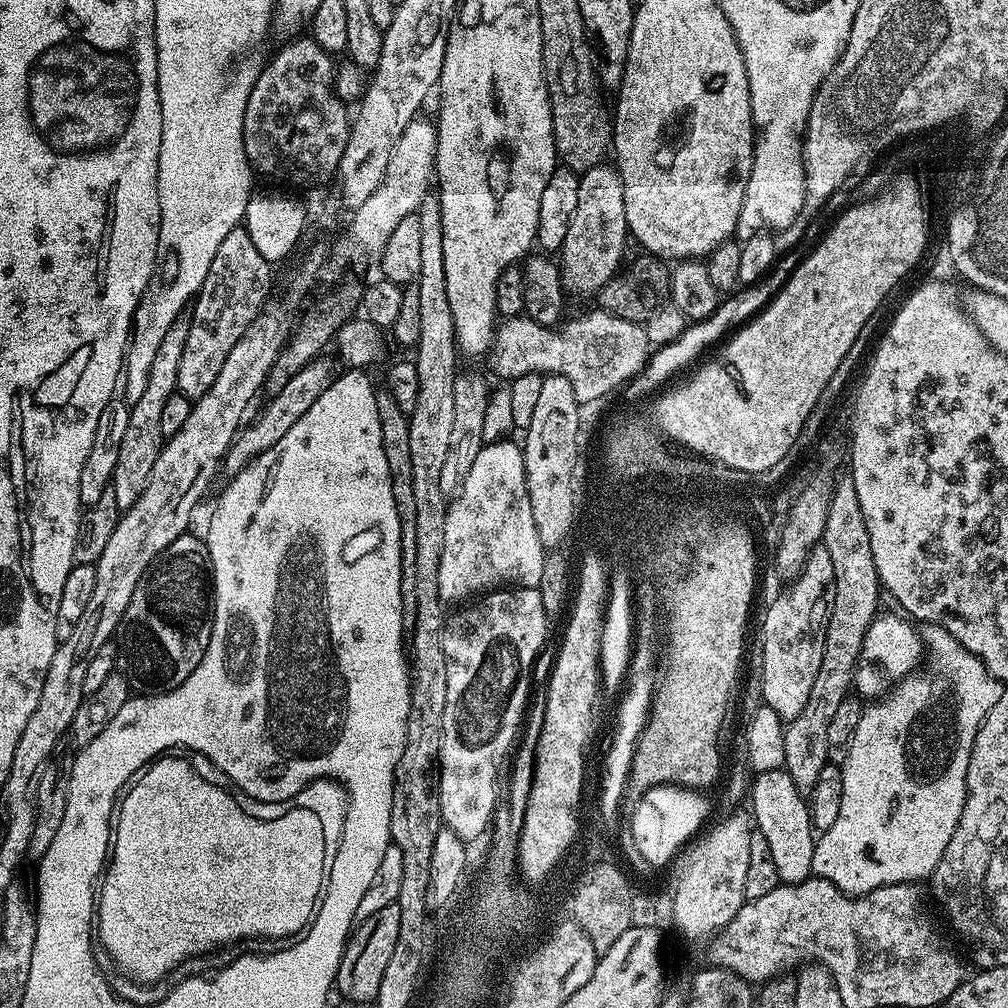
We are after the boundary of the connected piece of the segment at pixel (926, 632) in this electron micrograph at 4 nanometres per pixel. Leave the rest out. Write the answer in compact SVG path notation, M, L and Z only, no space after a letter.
M924 624L923 627L919 629L918 633L919 639L922 641L922 667L919 670L912 672L911 675L904 677L904 679L896 684L895 687L893 687L883 698L873 699L871 703L865 707L862 718L858 718L858 730L854 730L854 738L848 744L848 747L842 756L842 767L844 769L844 773L842 774L842 806L838 810L838 819L834 821L834 826L830 826L830 830L826 830L816 836L816 849L814 850L814 862L812 863L812 876L830 881L834 886L838 886L838 890L847 892L850 896L865 896L867 892L873 892L874 890L885 888L891 884L921 882L920 880L927 881L929 877L931 877L932 871L938 866L938 862L946 850L946 846L950 846L950 838L954 838L954 830L960 825L962 810L964 809L966 794L968 793L966 790L966 770L970 766L970 754L972 753L972 747L974 746L974 738L980 729L980 723L982 723L983 720L990 714L990 710L994 710L994 706L998 702L998 698L1002 698L1002 694L1006 691L1005 685L1001 683L1001 681L996 680L995 677L988 672L986 665L984 665L977 656L970 654L970 650L966 650L966 646L962 646L959 642L957 642L954 637L951 636L942 626L938 626L937 624Z

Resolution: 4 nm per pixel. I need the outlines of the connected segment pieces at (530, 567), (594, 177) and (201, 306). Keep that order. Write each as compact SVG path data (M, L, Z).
M512 438L485 443L478 458L474 458L474 466L470 466L470 474L466 474L458 491L451 497L446 528L442 534L442 556L438 562L438 594L441 601L464 600L467 596L475 597L505 586L538 588L546 551L537 536L531 514L523 454L523 447L517 441L515 444Z
M601 162L595 168L586 170L580 176L578 186L578 206L574 206L574 218L570 218L570 230L566 230L566 242L562 242L558 253L558 266L563 279L564 291L567 295L595 295L615 276L621 267L620 260L624 256L624 243L629 243L630 233L626 222L626 202L622 178L615 167Z
M244 226L226 234L222 246L218 246L218 254L214 254L214 262L210 262L206 282L202 282L190 308L190 335L186 337L186 350L182 350L182 362L178 365L176 386L179 395L195 402L214 386L214 378L218 378L230 350L234 350L238 338L246 334L246 326L254 322L269 299L272 268L273 265L258 252Z

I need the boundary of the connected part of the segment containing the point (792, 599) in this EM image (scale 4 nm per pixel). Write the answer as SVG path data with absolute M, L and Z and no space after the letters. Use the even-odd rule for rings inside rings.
M817 546L808 554L808 560L800 570L798 579L790 592L784 592L764 612L764 641L760 644L760 692L764 695L763 703L782 721L790 721L802 714L802 706L806 706L806 698L810 698L810 689L814 687L814 678L818 678L818 666L822 666L822 646L826 642L826 626L828 625L828 612L832 608L832 595L834 595L834 562L830 558L830 550Z

